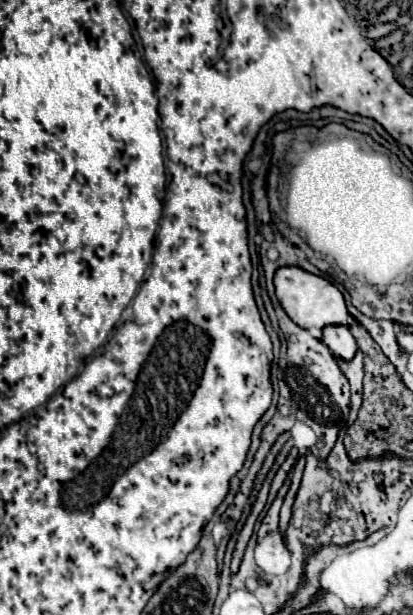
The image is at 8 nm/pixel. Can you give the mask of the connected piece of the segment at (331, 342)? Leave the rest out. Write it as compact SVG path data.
M325 326L323 328L323 342L329 346L329 350L335 356L343 358L345 362L353 360L359 350L357 342L347 326Z

